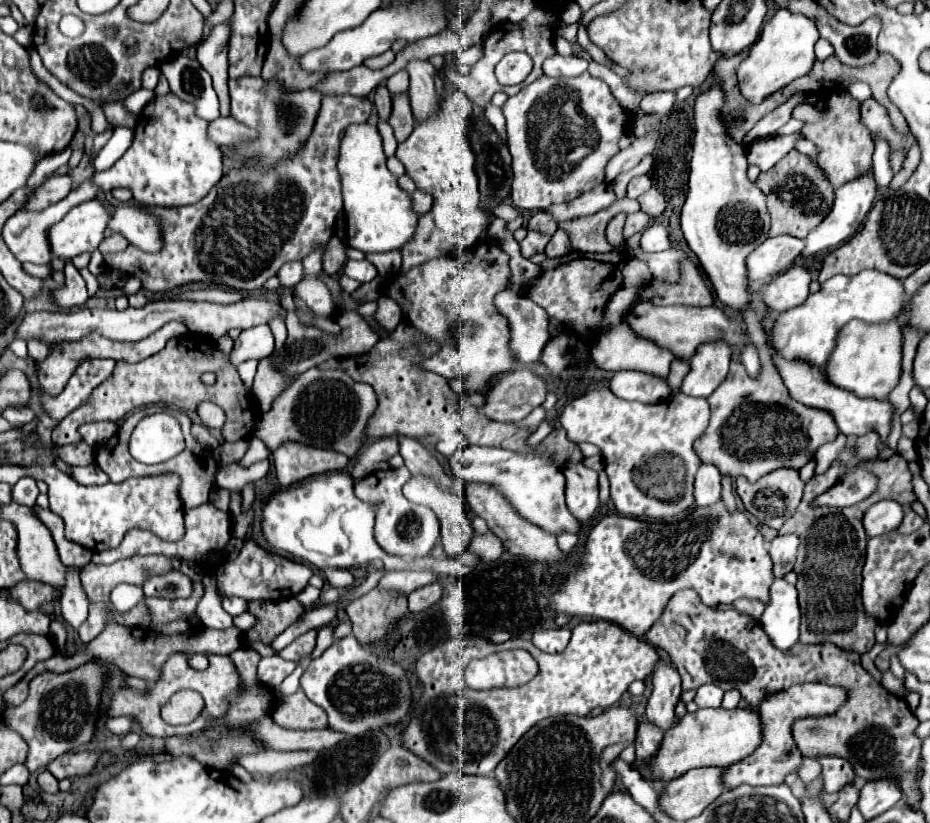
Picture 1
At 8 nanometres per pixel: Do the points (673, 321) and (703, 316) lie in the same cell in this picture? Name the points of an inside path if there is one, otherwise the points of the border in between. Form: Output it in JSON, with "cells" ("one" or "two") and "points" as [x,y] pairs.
{"cells":"one","points":[[688,323]]}

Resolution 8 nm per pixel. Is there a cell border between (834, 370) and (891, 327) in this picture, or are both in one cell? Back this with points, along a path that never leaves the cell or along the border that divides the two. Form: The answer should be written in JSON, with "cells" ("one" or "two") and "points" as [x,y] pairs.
{"cells":"one","points":[[844,369]]}

